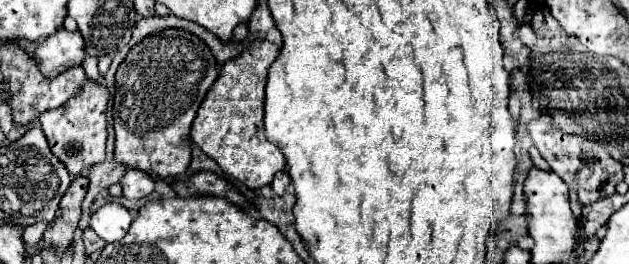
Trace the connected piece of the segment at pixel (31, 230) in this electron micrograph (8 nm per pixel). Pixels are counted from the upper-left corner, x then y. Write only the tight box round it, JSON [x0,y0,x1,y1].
[22,222,48,246]

